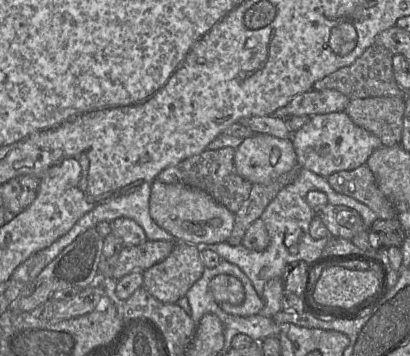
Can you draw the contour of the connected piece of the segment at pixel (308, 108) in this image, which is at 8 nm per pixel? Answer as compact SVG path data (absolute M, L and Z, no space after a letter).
M313 90L296 95L287 105L291 116L314 116L345 111L350 99L336 90Z

